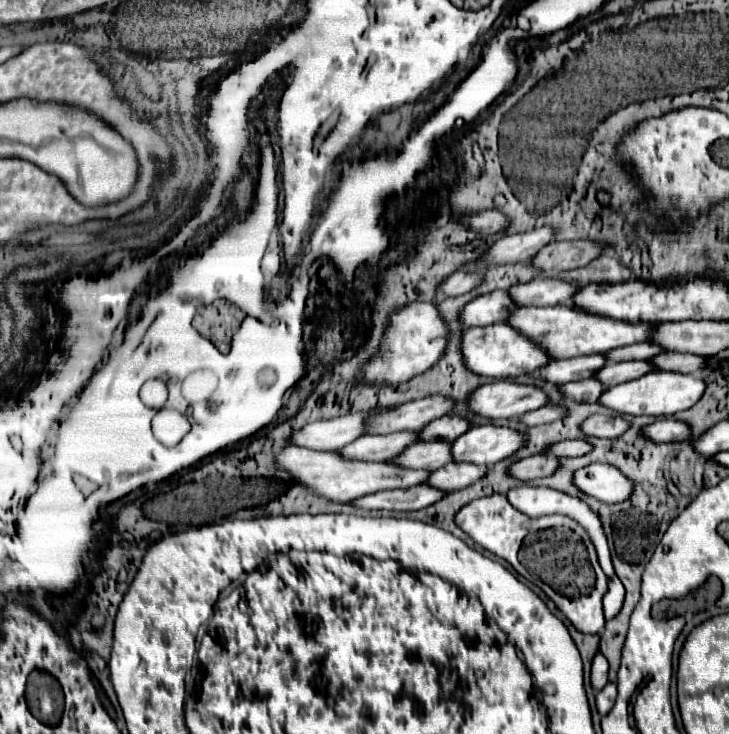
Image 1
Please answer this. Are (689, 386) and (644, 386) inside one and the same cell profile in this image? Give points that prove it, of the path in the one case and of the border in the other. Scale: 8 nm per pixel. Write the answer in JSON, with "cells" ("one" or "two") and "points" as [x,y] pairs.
{"cells":"one","points":[[666,393]]}

